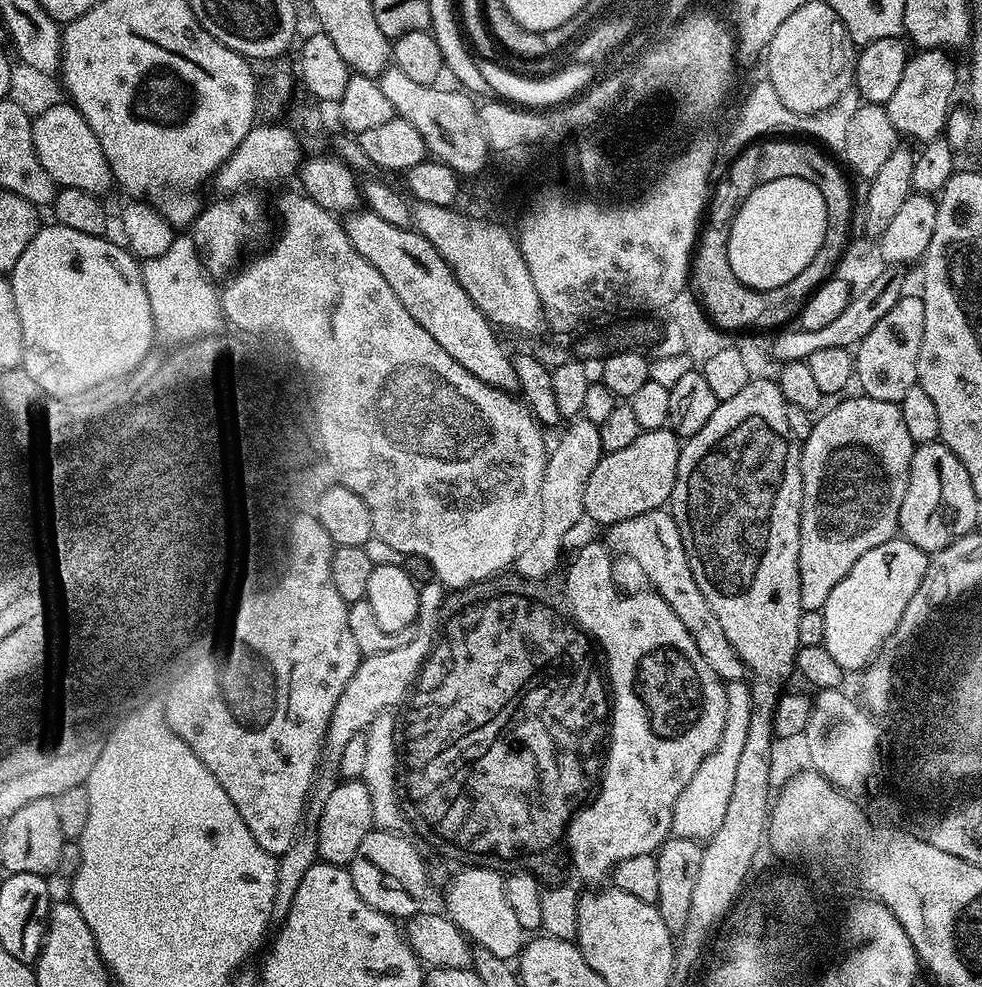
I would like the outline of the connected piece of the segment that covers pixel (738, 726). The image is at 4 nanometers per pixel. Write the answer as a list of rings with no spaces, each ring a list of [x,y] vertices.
[[[729,680],[726,684],[726,726],[718,746],[694,770],[694,778],[686,782],[686,790],[678,794],[672,819],[672,836],[681,836],[691,840],[707,841],[722,826],[722,817],[726,806],[730,806],[730,793],[734,790],[734,774],[738,771],[738,757],[742,746],[746,746],[746,732],[750,730],[752,713],[752,689],[744,680]]]

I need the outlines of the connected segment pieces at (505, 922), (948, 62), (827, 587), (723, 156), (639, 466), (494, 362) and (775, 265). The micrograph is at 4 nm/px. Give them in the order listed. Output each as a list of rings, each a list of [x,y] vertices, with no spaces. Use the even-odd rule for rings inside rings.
[[[475,866],[461,867],[461,872],[448,884],[448,893],[444,900],[448,903],[446,915],[449,920],[455,922],[460,931],[468,937],[473,945],[490,950],[498,958],[509,962],[515,961],[526,943],[526,931],[518,920],[518,914],[513,906],[507,901],[507,890],[505,888],[505,877],[495,868],[477,868]]]
[[[923,49],[909,57],[905,69],[902,70],[901,81],[898,82],[897,89],[894,90],[894,94],[884,105],[890,122],[893,123],[899,135],[903,137],[906,135],[918,140],[920,144],[925,144],[939,139],[945,131],[950,115],[950,102],[956,90],[956,68],[949,56],[951,55],[945,49]]]
[[[863,394],[855,395],[850,397],[849,400],[841,399],[836,402],[841,402],[841,404],[834,405],[828,413],[825,411],[813,423],[810,438],[803,440],[800,449],[800,469],[802,470],[802,486],[804,489],[802,490],[802,514],[800,515],[798,574],[800,575],[800,597],[805,612],[819,612],[823,609],[826,598],[830,598],[830,590],[834,590],[834,586],[838,586],[838,582],[842,582],[842,578],[846,578],[846,574],[850,574],[854,562],[858,562],[858,558],[862,558],[862,554],[866,554],[866,550],[874,550],[874,546],[882,546],[882,542],[890,542],[897,539],[898,536],[902,498],[906,498],[906,486],[910,482],[910,462],[912,461],[914,445],[910,434],[906,431],[906,421],[902,419],[902,410],[899,404],[878,402],[878,398],[870,398]]]
[[[767,83],[756,84],[749,90],[748,97],[745,98],[744,105],[740,108],[740,117],[733,122],[732,129],[724,136],[724,141],[719,141],[716,150],[716,164],[720,166],[732,164],[745,151],[747,145],[759,141],[761,138],[800,138],[805,136],[819,142],[825,149],[843,149],[846,142],[846,130],[850,127],[850,118],[854,118],[861,103],[859,92],[849,90],[844,92],[842,98],[838,102],[834,102],[834,106],[830,106],[826,111],[803,115],[791,111],[779,102],[774,102],[774,95]]]
[[[665,426],[649,432],[641,431],[640,436],[623,450],[605,452],[598,466],[594,466],[590,482],[586,482],[584,516],[607,526],[664,508],[672,499],[681,447],[681,437],[671,427]]]
[[[367,210],[351,213],[343,225],[354,250],[386,278],[386,286],[398,294],[398,302],[406,306],[410,318],[414,318],[414,322],[418,322],[418,326],[422,326],[422,330],[426,330],[426,334],[430,334],[430,338],[434,338],[462,370],[470,370],[474,378],[503,392],[512,392],[517,387],[516,365],[513,357],[504,353],[496,337],[497,329],[489,324],[478,306],[474,306],[448,263],[424,236],[411,227],[390,226],[390,222],[382,222],[378,214]]]
[[[774,178],[757,185],[742,202],[730,230],[730,270],[746,286],[770,290],[783,286],[810,265],[826,234],[826,205],[818,187],[804,178]]]

